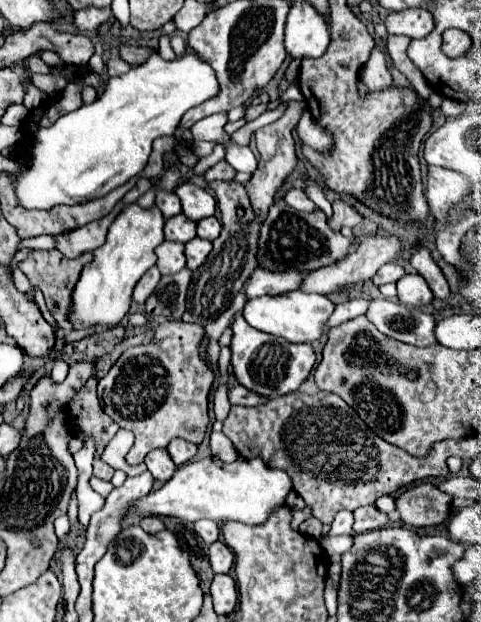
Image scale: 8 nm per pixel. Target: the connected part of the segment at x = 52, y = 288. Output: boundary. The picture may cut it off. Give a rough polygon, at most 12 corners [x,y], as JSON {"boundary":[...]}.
{"boundary":[[33,250],[17,264],[65,330],[71,292],[91,252]]}

